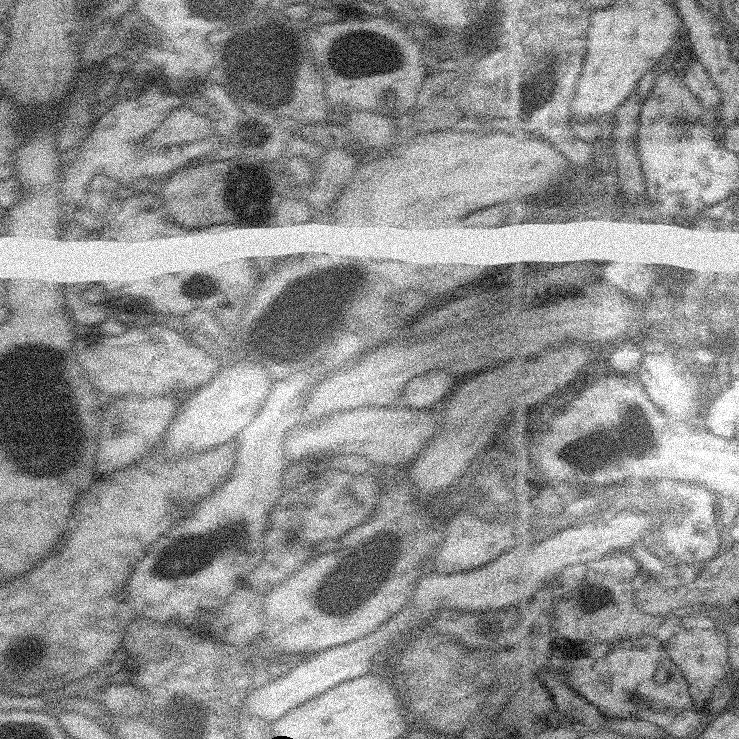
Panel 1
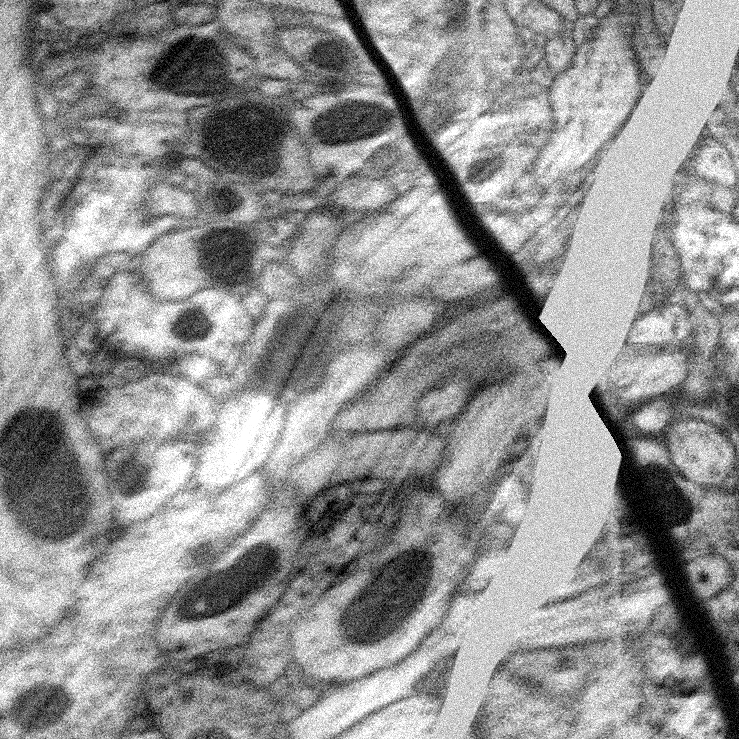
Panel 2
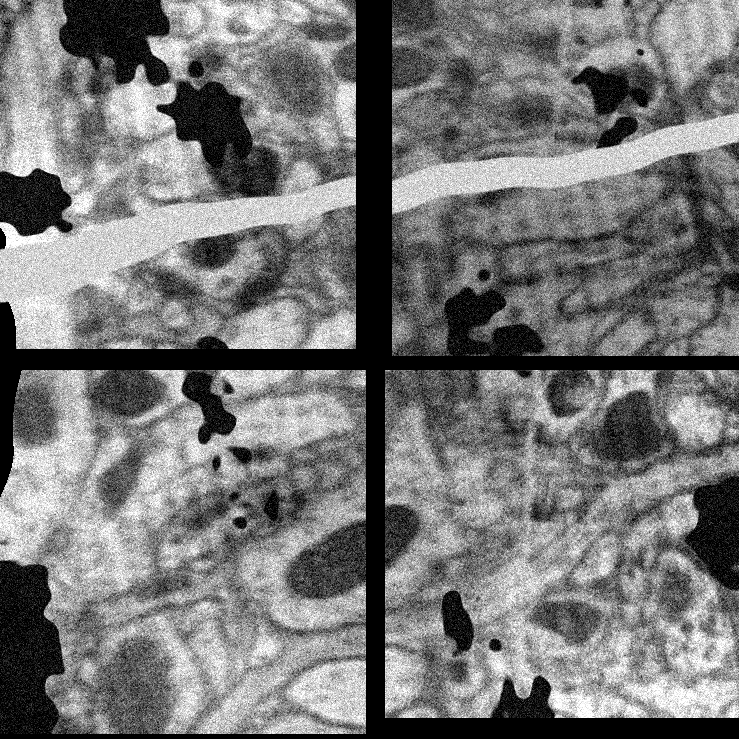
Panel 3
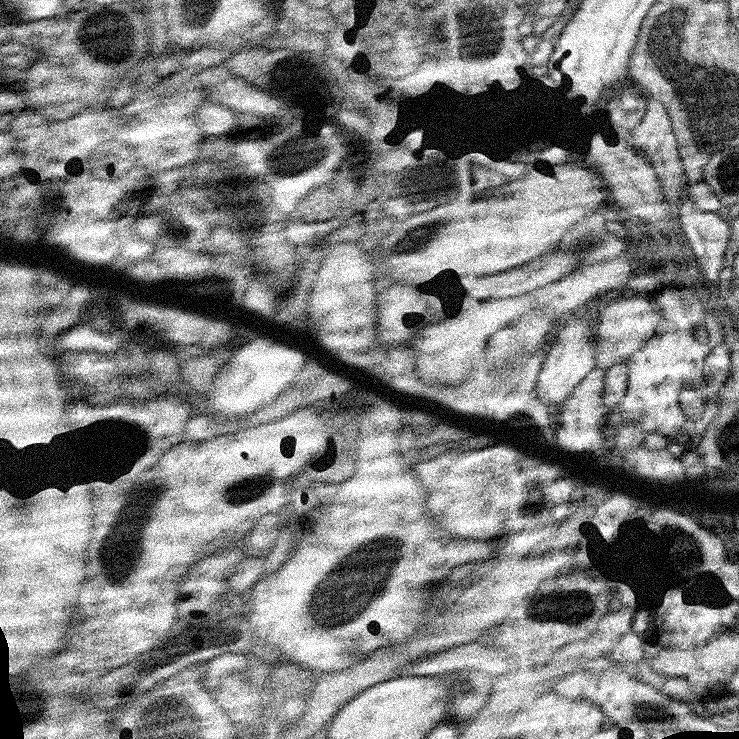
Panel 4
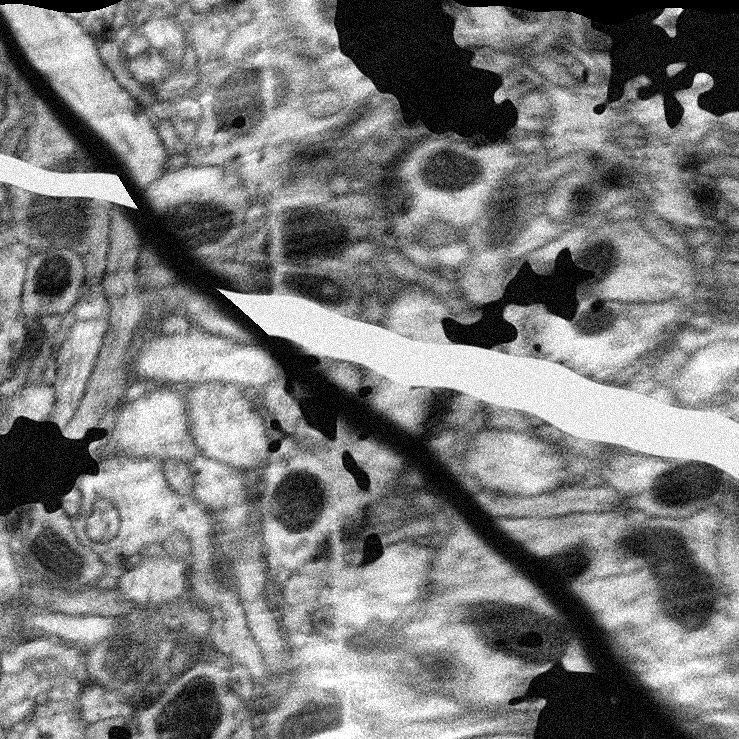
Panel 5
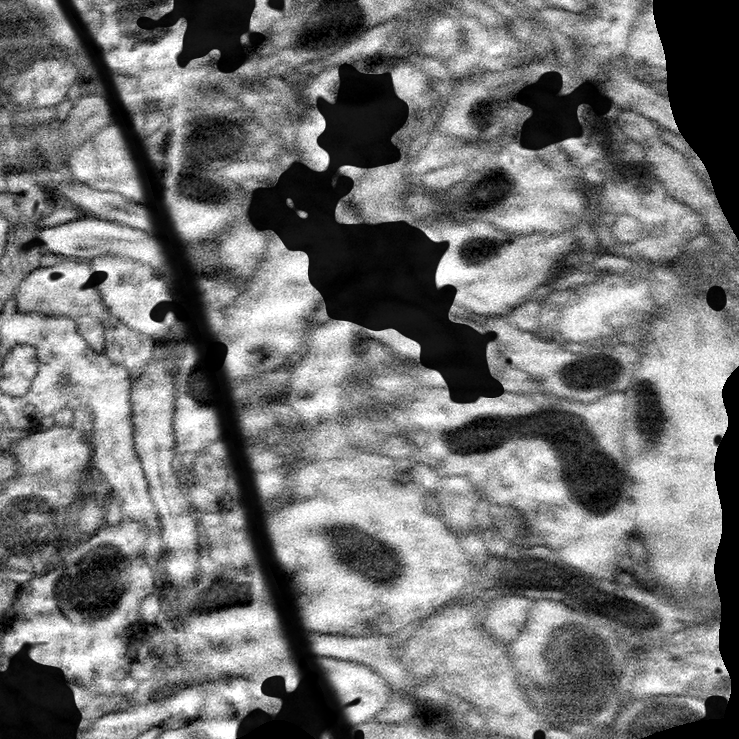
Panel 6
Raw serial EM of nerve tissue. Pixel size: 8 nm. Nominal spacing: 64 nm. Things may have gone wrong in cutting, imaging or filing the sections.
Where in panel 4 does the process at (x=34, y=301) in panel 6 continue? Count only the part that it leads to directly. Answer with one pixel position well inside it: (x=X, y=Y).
(x=631, y=323)

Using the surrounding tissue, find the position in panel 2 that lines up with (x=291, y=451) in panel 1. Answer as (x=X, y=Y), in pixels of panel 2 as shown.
(x=311, y=480)

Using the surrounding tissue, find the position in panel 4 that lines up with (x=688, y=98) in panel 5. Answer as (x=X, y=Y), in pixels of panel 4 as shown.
(x=41, y=135)

